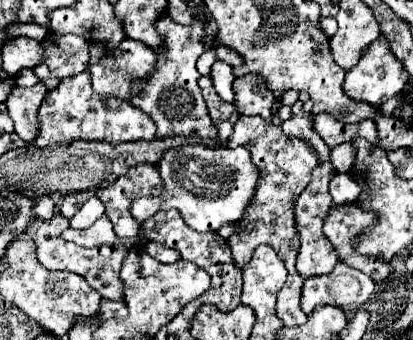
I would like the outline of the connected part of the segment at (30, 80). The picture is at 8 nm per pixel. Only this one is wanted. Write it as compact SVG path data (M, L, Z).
M22 69L16 74L16 76L16 85L20 87L30 87L39 82L38 77L36 77L32 69Z

